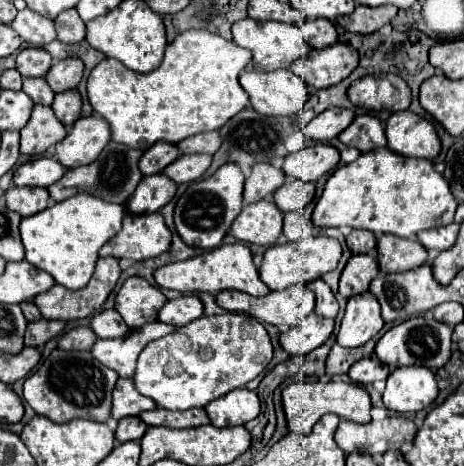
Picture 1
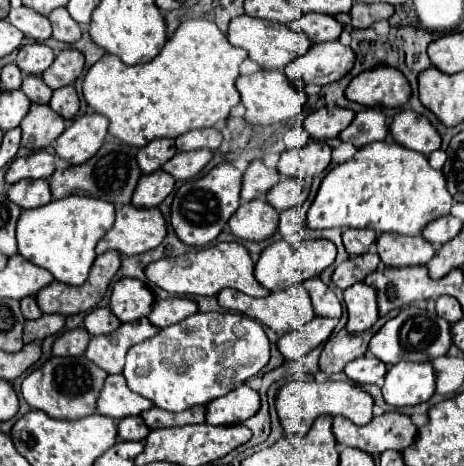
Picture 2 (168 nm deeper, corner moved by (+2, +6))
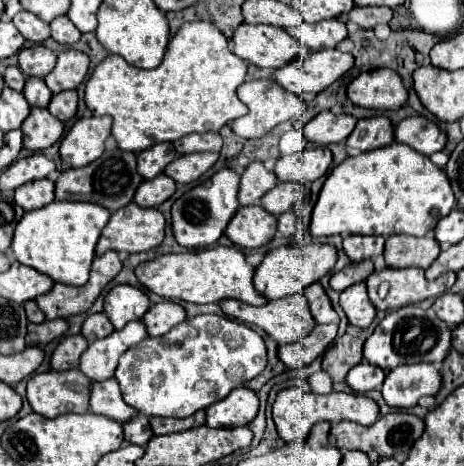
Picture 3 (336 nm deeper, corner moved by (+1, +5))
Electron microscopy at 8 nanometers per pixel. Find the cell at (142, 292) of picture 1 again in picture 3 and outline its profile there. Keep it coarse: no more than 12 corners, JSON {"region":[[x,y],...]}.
{"region":[[135,286],[107,292],[103,312],[119,330],[143,318],[149,298]]}

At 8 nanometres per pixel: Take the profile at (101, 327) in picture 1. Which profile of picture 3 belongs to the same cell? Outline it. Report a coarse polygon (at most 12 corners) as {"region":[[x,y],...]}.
{"region":[[99,312],[91,314],[81,334],[95,342],[113,332],[109,318]]}

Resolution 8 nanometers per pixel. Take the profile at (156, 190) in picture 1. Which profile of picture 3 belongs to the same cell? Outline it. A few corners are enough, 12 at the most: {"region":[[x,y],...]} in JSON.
{"region":[[159,174],[141,182],[133,202],[157,208],[175,192],[175,182]]}

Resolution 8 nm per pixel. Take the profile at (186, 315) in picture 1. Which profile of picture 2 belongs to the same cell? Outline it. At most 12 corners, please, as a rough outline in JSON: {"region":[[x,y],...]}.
{"region":[[188,297],[154,303],[148,319],[164,329],[198,311]]}

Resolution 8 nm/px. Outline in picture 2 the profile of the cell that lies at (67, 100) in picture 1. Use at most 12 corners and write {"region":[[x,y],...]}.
{"region":[[72,85],[56,89],[50,107],[74,119],[80,107]]}

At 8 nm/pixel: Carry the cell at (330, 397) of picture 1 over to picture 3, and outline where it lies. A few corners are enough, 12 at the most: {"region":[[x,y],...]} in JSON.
{"region":[[285,388],[273,422],[285,442],[303,440],[313,424],[371,426],[379,406],[363,394],[313,394]]}

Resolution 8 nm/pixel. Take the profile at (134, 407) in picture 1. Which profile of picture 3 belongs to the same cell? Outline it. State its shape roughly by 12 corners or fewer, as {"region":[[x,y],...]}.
{"region":[[115,378],[93,382],[89,408],[127,422],[135,416]]}

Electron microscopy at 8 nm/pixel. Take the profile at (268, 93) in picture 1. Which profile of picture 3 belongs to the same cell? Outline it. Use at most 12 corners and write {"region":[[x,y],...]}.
{"region":[[247,80],[239,100],[249,112],[231,124],[261,138],[295,120],[305,104],[275,80]]}

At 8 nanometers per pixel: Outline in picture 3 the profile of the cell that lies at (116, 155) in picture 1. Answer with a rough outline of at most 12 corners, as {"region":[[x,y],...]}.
{"region":[[117,148],[61,172],[55,200],[81,194],[115,212],[143,178]]}

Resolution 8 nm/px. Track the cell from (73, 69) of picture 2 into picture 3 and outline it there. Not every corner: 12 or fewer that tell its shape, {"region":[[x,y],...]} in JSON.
{"region":[[63,50],[43,80],[51,92],[75,90],[87,76],[89,56]]}

